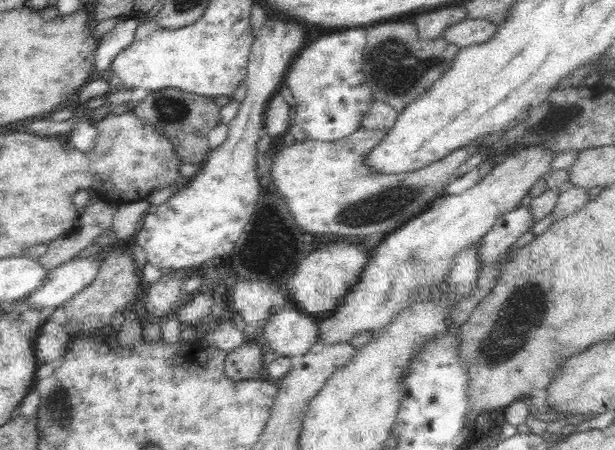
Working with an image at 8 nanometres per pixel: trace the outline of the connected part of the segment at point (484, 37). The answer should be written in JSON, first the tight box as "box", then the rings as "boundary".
{"box":[442,19,499,48],"boundary":[[[467,19],[448,27],[442,38],[447,43],[452,43],[457,47],[464,48],[473,44],[486,42],[499,27],[496,21],[488,19]]]}

